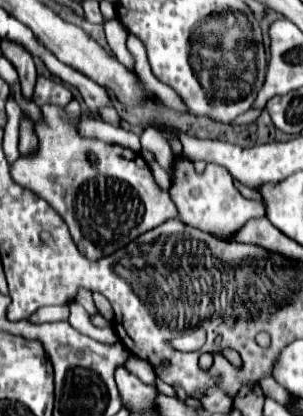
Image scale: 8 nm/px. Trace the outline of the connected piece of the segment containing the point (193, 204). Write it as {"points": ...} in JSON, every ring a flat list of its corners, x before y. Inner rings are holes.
{"points":[[177,155,171,165,171,173,173,173,173,181,171,181,169,195,179,211,179,219,189,227,197,227,213,235,215,239,231,241,233,233,237,233,241,225,245,225,249,219,265,217,265,207,257,201,245,199,235,187,229,171,221,165,209,163,203,173,197,173,189,159]]}

